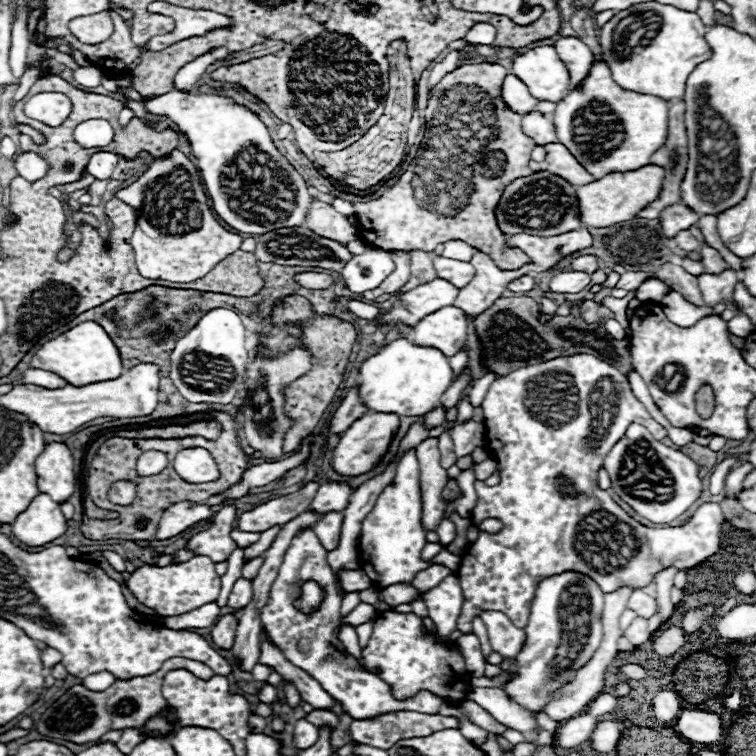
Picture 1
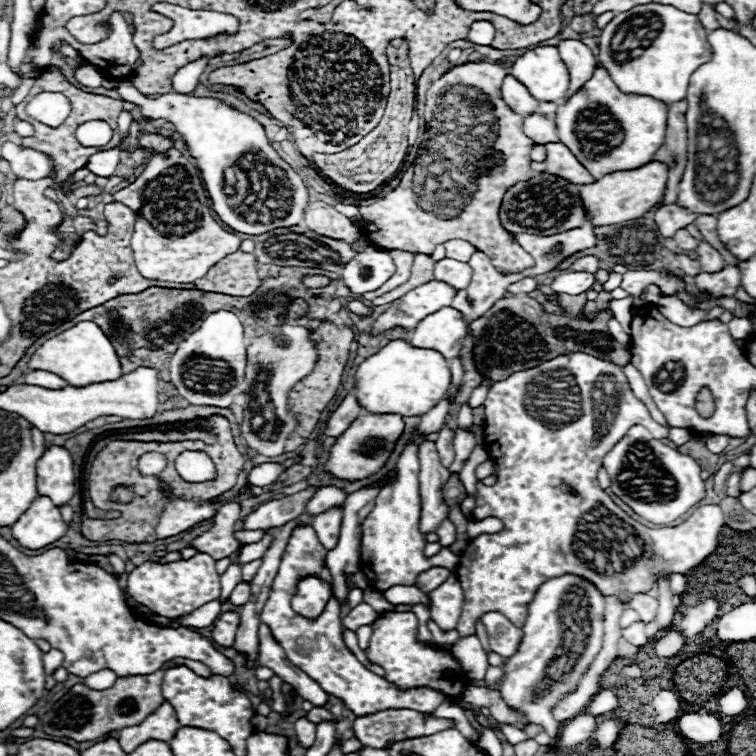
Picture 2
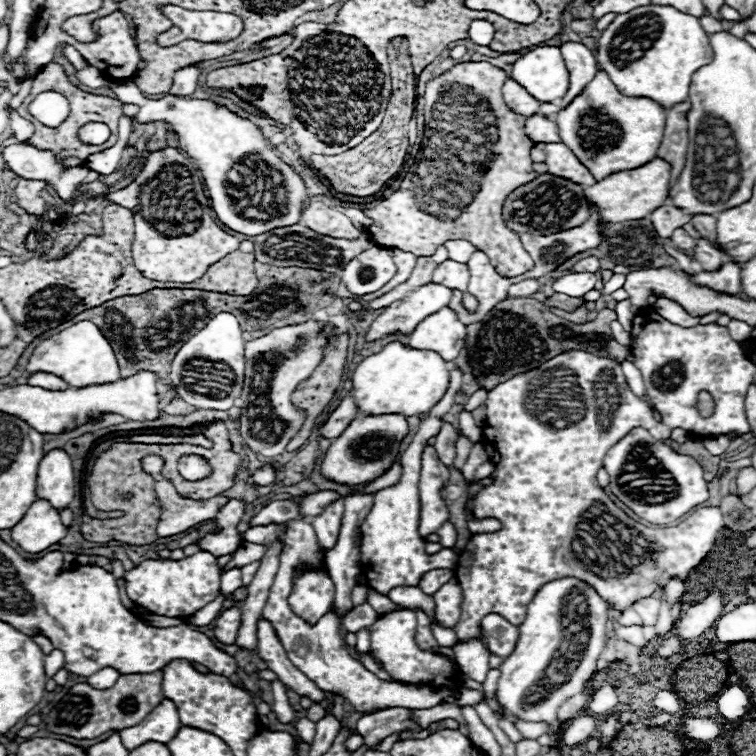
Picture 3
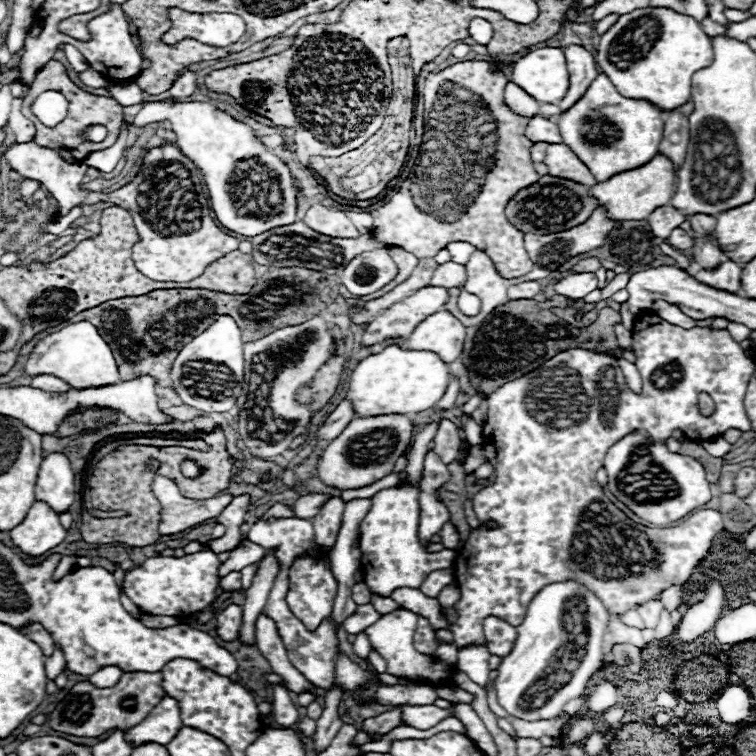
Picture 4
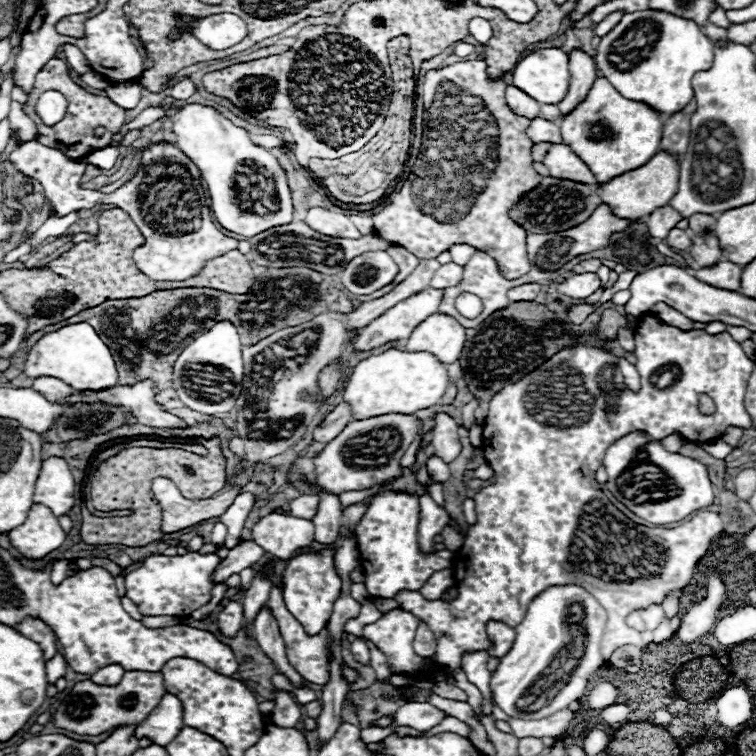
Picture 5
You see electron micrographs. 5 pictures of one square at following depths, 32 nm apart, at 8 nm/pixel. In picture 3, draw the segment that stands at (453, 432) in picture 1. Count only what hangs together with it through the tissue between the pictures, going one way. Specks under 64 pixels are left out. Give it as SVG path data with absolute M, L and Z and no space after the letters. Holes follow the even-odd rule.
M460 432L458 434L458 442L456 442L456 460L452 464L454 468L462 468L462 464L468 460L468 454L470 454L472 446L474 446L474 442Z

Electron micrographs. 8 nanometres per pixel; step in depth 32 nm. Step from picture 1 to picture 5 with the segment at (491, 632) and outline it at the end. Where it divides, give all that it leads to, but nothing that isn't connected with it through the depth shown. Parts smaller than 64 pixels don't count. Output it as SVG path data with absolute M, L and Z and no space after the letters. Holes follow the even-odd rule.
M490 620L490 622L488 622L488 638L490 638L490 642L492 642L488 654L502 658L506 652L510 652L512 642L514 642L514 638L516 638L516 632L514 632L514 628L506 626L504 622Z

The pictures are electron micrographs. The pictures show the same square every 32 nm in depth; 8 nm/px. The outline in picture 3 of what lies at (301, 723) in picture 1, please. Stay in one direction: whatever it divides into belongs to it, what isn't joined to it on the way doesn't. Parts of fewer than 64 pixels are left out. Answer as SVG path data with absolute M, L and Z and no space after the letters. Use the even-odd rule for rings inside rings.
M300 718L300 720L296 720L296 734L298 734L300 742L312 744L314 734L316 734L316 724L308 718Z

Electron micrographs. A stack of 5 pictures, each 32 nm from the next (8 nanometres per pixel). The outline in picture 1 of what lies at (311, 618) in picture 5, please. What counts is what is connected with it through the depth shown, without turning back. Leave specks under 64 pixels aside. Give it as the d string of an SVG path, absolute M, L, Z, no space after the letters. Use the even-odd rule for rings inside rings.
M306 582L302 586L302 598L296 600L296 608L310 612L314 608L318 608L318 604L322 602L322 590L318 588L316 582Z

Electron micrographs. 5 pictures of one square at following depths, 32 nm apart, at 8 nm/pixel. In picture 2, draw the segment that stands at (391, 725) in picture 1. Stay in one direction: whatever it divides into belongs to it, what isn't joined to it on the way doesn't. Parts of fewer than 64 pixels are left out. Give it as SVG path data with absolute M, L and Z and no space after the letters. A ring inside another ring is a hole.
M386 710L386 712L378 712L366 718L356 718L352 724L352 732L354 736L364 744L364 746L372 746L372 748L386 748L386 744L394 744L396 740L404 740L404 738L416 738L416 736L428 736L434 732L440 732L444 728L454 728L456 722L450 718L434 718L428 716L424 718L422 714L414 712L414 710Z

